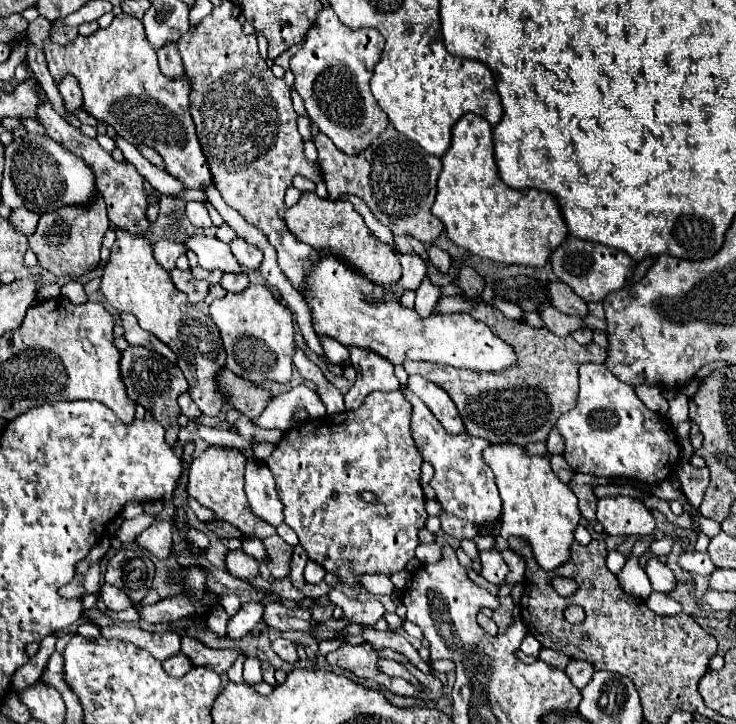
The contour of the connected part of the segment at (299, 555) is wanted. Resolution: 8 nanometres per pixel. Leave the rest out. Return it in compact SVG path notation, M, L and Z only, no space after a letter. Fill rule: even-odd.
M297 545L295 547L295 551L293 551L293 559L291 559L291 575L289 575L289 579L291 583L295 585L297 589L301 589L305 585L304 580L304 568L307 565L307 553L301 549L301 545ZM297 579L301 579L301 581L297 581Z

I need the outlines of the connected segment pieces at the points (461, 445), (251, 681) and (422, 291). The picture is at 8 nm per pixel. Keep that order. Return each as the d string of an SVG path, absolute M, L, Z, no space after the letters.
M403 391L407 399L413 405L413 417L411 417L411 431L415 437L415 443L423 455L425 461L429 461L435 469L435 477L431 479L431 487L437 493L437 499L441 501L443 509L459 519L473 521L475 525L485 521L497 521L501 517L501 497L499 489L495 485L493 471L483 463L481 451L489 445L489 441L481 437L451 437L445 429L441 429L439 421L433 417L433 413L415 397L411 391Z
M247 657L245 659L245 671L243 671L243 677L245 677L245 683L255 687L263 681L263 675L261 675L261 661L255 659L255 657Z
M425 275L421 285L415 289L415 309L417 309L417 313L421 313L421 317L429 317L435 311L441 297L443 297L441 285L433 285L431 277Z

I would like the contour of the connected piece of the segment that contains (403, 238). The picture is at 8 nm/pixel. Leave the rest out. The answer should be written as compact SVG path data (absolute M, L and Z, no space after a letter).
M395 235L393 241L395 241L395 247L399 249L399 255L403 255L403 253L413 253L413 251L415 251L415 253L421 253L423 257L427 257L423 243L417 241L417 239L411 237L411 235Z

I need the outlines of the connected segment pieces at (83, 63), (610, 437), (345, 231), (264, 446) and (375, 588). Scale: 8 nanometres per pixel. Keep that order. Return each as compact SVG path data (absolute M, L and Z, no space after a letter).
M121 13L113 19L113 23L107 29L99 29L89 37L79 35L75 43L69 43L67 47L45 41L43 53L47 57L47 65L55 81L59 83L65 73L71 73L79 79L81 91L83 91L83 107L95 117L105 123L109 123L125 141L131 145L145 143L147 147L153 147L165 161L165 171L183 183L185 189L195 191L207 191L207 187L215 187L207 157L203 153L203 147L197 139L195 125L189 113L189 95L191 95L191 83L187 75L181 75L177 79L169 79L161 73L157 65L155 49L149 45L145 37L143 23L137 17L129 17L127 13Z
M581 365L579 385L579 405L571 413L559 417L555 425L565 437L563 457L571 465L571 469L575 473L591 473L595 477L639 479L647 485L665 481L673 473L679 459L677 435L673 433L669 419L647 409L643 401L635 395L633 385L623 385L623 381L619 381L605 365Z
M305 191L301 195L299 203L285 211L285 223L299 241L311 245L317 251L329 251L329 253L343 257L363 275L371 277L375 283L391 285L401 279L399 257L387 243L381 243L369 231L369 227L363 223L361 215L353 209L353 205L349 201L321 199L321 197L317 197L315 191Z
M253 441L253 457L259 461L265 461L273 451L275 451L275 443L267 443L267 441Z
M363 575L361 577L361 585L367 589L367 591L371 591L371 593L375 593L375 595L395 595L395 593L399 593L399 589L391 583L391 579L389 577L385 577L385 575Z

